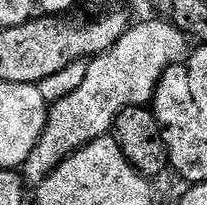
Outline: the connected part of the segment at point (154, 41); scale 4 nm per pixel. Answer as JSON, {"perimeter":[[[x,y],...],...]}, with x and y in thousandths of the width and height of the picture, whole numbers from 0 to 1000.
{"perimeter":[[[778,88],[633,112],[604,166],[502,263],[459,273],[411,317],[396,395],[324,468],[237,512],[222,610],[155,712],[135,785],[150,902],[208,898],[251,829],[290,810],[343,751],[435,702],[464,673],[517,659],[546,629],[560,576],[623,527],[681,527],[744,483],[773,380],[841,312],[874,312],[908,268],[903,176],[841,117]]]}

